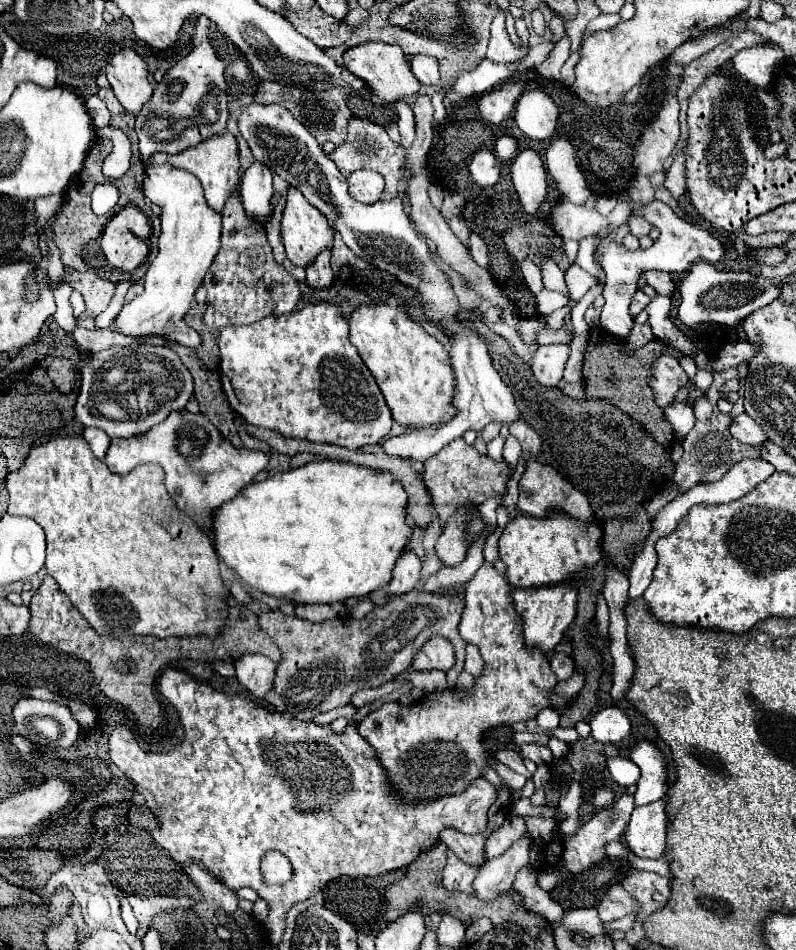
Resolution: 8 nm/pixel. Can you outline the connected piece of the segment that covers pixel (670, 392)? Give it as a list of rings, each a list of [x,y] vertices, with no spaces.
[[[661,354],[653,362],[649,385],[654,392],[657,405],[661,408],[665,408],[671,400],[675,400],[677,390],[681,386],[685,386],[687,382],[689,382],[689,378],[677,358]]]

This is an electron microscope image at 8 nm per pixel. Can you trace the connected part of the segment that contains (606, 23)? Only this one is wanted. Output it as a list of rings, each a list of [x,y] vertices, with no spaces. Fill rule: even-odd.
[[[599,14],[597,18],[593,18],[593,20],[587,24],[583,36],[595,34],[597,30],[609,30],[609,28],[613,28],[615,24],[619,24],[619,14]]]

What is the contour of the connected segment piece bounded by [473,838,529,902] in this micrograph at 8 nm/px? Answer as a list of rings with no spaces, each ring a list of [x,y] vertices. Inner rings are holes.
[[[529,838],[513,844],[499,858],[487,860],[475,880],[473,880],[473,896],[489,902],[509,890],[513,890],[513,882],[517,872],[529,864]]]

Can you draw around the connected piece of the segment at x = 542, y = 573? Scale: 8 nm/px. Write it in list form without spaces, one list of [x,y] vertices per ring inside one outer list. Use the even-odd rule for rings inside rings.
[[[557,510],[543,518],[517,514],[511,522],[507,522],[499,538],[499,556],[507,564],[507,582],[517,588],[527,588],[571,578],[573,572],[601,560],[601,536],[603,532],[599,526],[569,520],[569,516],[561,516]]]

